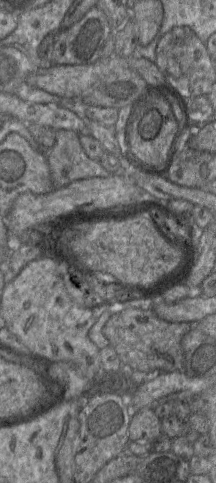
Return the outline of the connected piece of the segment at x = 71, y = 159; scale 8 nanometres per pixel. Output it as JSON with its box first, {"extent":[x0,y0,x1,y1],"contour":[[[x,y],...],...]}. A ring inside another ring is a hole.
{"extent":[45,130,111,189],"contour":[[[71,130],[56,131],[55,144],[45,156],[53,189],[81,179],[111,175],[100,162],[86,155],[80,144],[79,134]]]}

